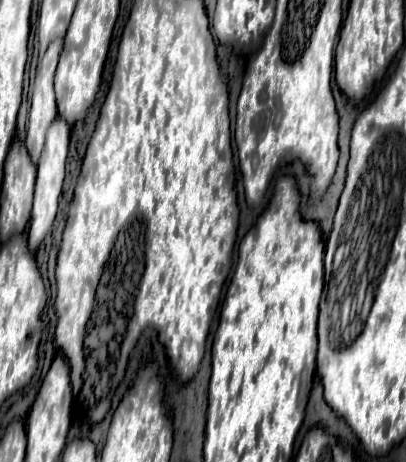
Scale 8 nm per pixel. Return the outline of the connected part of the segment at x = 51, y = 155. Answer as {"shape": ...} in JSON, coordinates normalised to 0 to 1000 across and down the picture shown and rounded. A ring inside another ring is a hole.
{"shape":[[[135,255],[131,268],[116,281],[111,294],[111,316],[91,355],[91,394],[86,394],[86,433],[81,433],[81,455],[76,455],[76,481],[71,481],[71,537],[91,541],[91,532],[106,524],[111,506],[126,498],[135,463],[140,463],[140,442],[155,407],[155,385],[160,385],[160,346],[165,346],[165,325],[170,325],[170,268],[155,255]]]}

